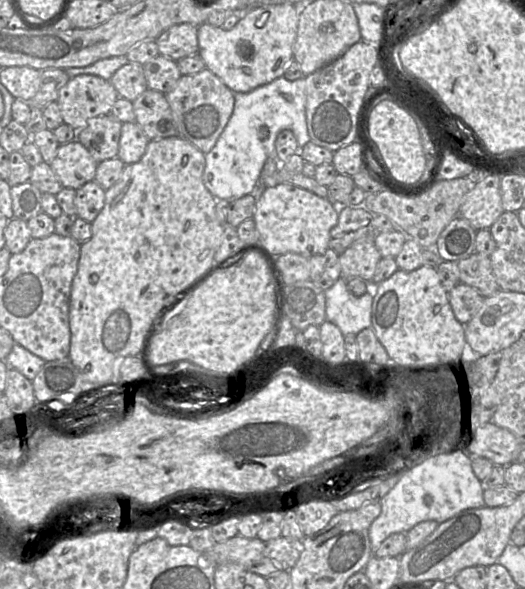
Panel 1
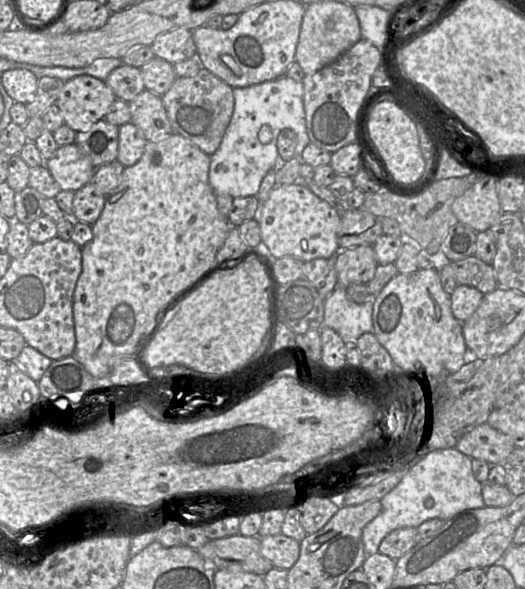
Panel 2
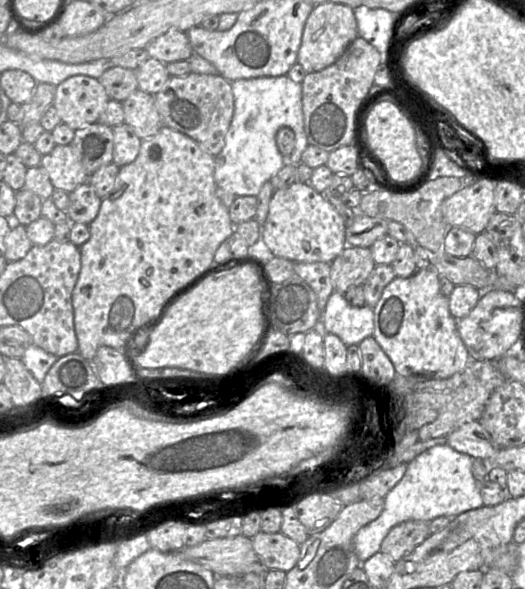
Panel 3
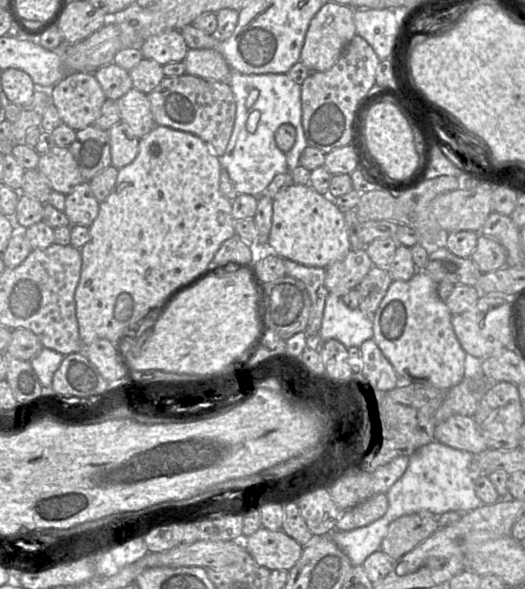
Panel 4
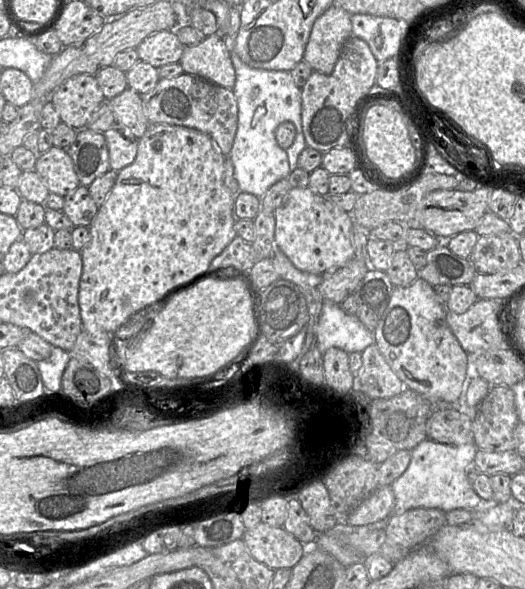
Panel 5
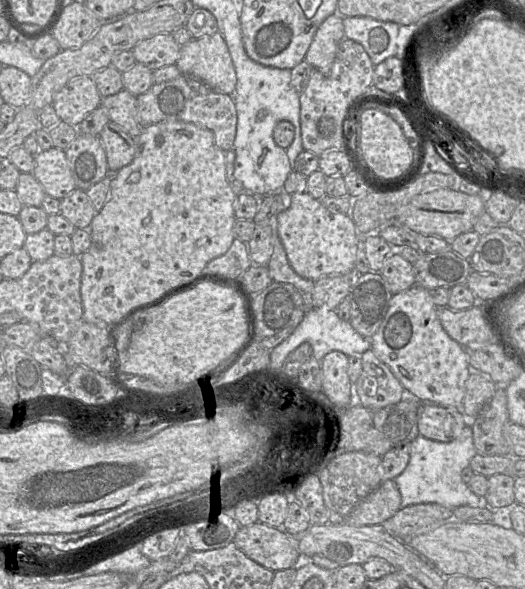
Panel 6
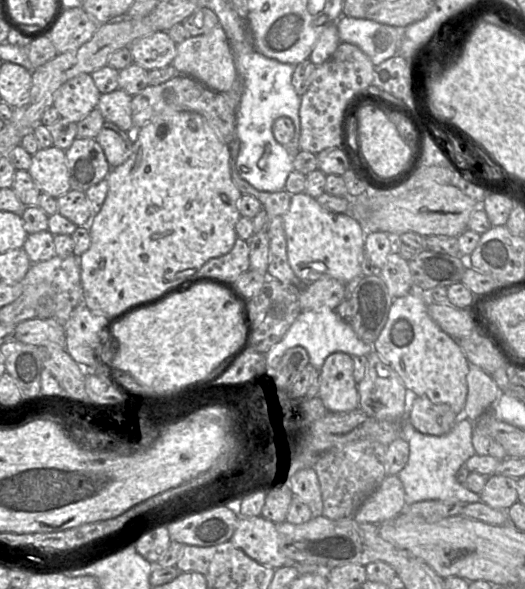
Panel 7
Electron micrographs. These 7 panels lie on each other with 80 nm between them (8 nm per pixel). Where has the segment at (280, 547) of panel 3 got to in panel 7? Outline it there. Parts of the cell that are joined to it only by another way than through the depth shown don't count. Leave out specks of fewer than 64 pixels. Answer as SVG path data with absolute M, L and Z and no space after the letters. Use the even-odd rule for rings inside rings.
M261 515L257 517L239 516L237 527L230 541L251 559L265 567L278 569L289 564L288 558L279 549L277 525Z

